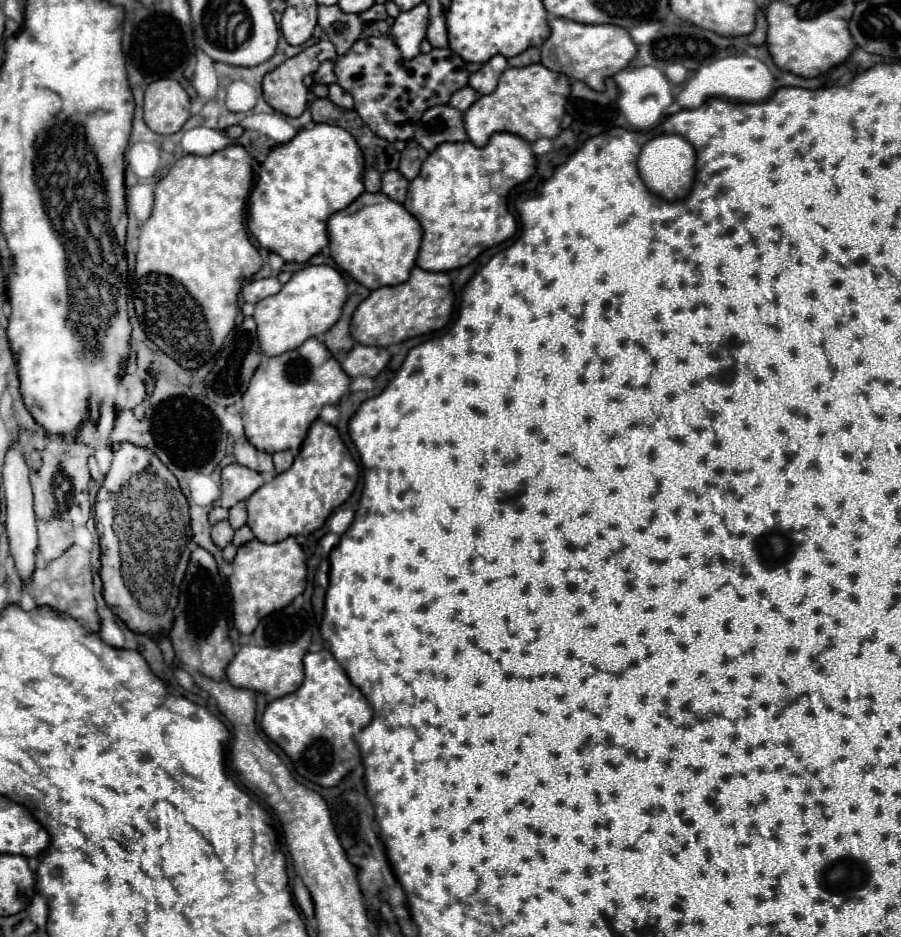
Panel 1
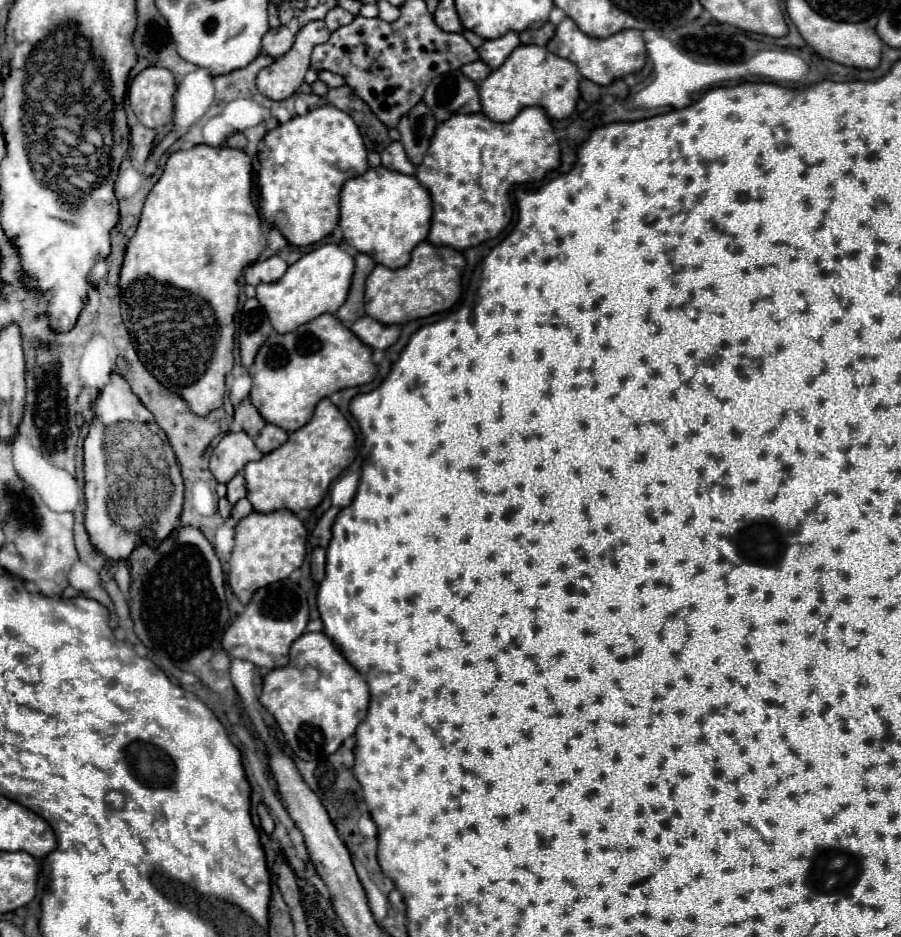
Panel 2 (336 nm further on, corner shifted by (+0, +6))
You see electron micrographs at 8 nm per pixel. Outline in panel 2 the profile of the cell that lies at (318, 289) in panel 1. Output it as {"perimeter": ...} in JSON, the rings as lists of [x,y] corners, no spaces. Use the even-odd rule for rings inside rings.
{"perimeter":[[[327,243],[293,263],[281,281],[259,285],[257,299],[265,307],[273,329],[277,333],[291,333],[323,313],[335,313],[347,299],[353,267],[355,263],[351,255],[347,255],[339,245]]]}

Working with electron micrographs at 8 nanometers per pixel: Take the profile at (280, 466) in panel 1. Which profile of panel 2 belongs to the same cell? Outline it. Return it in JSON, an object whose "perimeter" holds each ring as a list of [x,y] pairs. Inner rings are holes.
{"perimeter":[[[265,425],[265,429],[255,437],[255,445],[257,449],[267,455],[271,451],[275,451],[277,447],[281,447],[287,441],[287,433],[283,429],[277,429],[277,425]]]}

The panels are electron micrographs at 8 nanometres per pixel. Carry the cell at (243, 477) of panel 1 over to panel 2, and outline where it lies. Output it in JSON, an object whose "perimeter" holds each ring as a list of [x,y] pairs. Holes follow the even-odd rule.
{"perimeter":[[[231,431],[213,449],[209,469],[219,483],[229,483],[247,463],[259,461],[261,457],[263,455],[247,433]]]}

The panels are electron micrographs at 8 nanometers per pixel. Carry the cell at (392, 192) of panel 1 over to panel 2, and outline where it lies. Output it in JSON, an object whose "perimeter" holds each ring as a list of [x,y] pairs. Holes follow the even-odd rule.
{"perimeter":[[[399,141],[385,147],[385,151],[381,153],[381,161],[383,161],[383,167],[387,167],[391,171],[399,171],[403,175],[413,175],[415,173],[415,165],[407,159],[405,149]]]}

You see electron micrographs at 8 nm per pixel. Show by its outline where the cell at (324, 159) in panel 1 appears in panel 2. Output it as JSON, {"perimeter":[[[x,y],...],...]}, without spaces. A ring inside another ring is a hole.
{"perimeter":[[[331,105],[293,117],[269,131],[261,143],[259,163],[257,187],[261,191],[261,213],[295,247],[319,243],[337,227],[343,183],[369,169],[367,151],[355,121]]]}

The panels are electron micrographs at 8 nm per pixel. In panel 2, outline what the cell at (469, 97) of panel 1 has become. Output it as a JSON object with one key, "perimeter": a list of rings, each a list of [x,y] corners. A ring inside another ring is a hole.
{"perimeter":[[[473,61],[473,63],[469,63],[469,65],[463,65],[463,67],[461,67],[461,73],[463,73],[467,79],[471,79],[473,83],[481,83],[481,81],[491,73],[491,69],[489,69],[483,61]]]}

